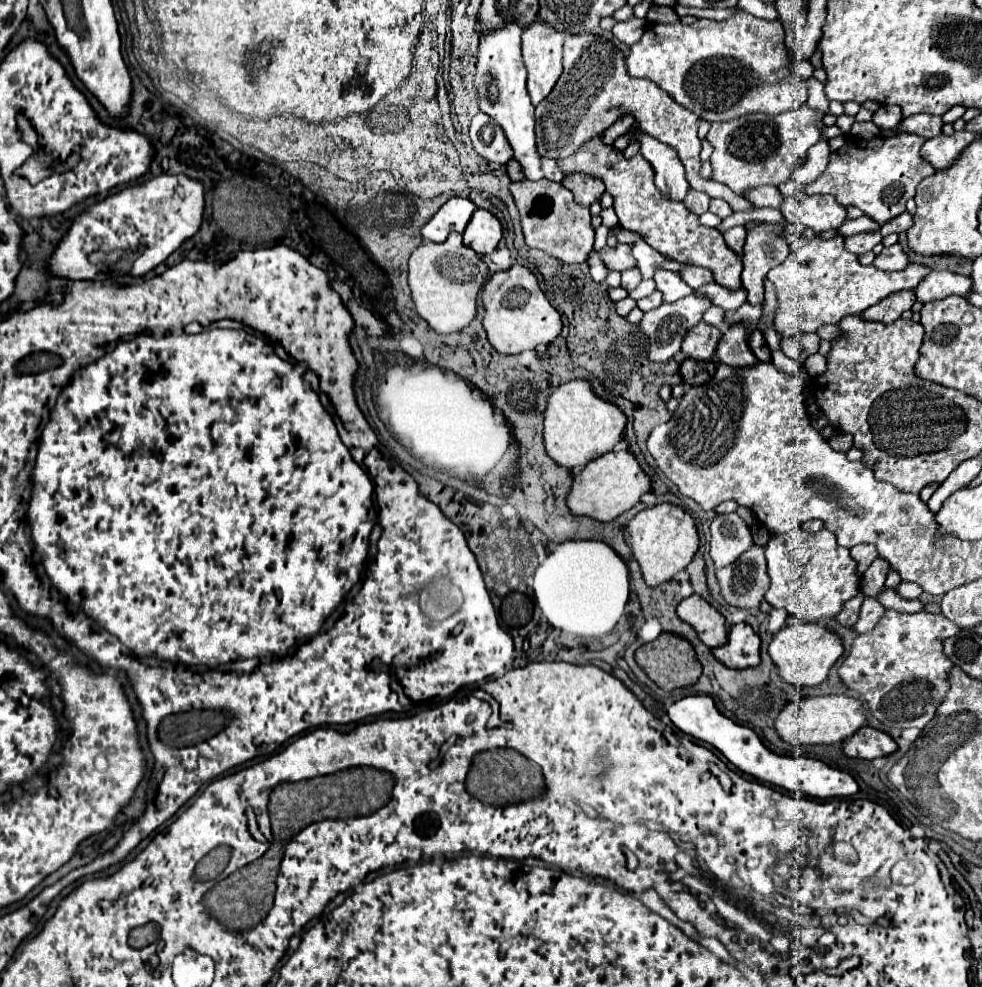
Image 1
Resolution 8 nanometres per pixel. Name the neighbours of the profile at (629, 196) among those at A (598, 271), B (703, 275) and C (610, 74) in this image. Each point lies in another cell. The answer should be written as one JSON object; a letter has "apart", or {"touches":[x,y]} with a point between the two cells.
{"A":"apart","B":{"touches":[707,269]},"C":{"touches":[579,146]}}

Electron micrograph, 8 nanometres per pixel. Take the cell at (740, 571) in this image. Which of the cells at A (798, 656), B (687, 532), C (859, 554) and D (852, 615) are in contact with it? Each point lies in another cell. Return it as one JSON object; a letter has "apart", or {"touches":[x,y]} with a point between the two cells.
{"A":"apart","B":"apart","C":"apart","D":"apart"}

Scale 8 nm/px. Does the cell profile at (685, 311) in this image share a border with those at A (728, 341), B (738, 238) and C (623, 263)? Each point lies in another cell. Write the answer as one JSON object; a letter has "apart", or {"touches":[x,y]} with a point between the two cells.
{"A":"apart","B":"apart","C":"apart"}

